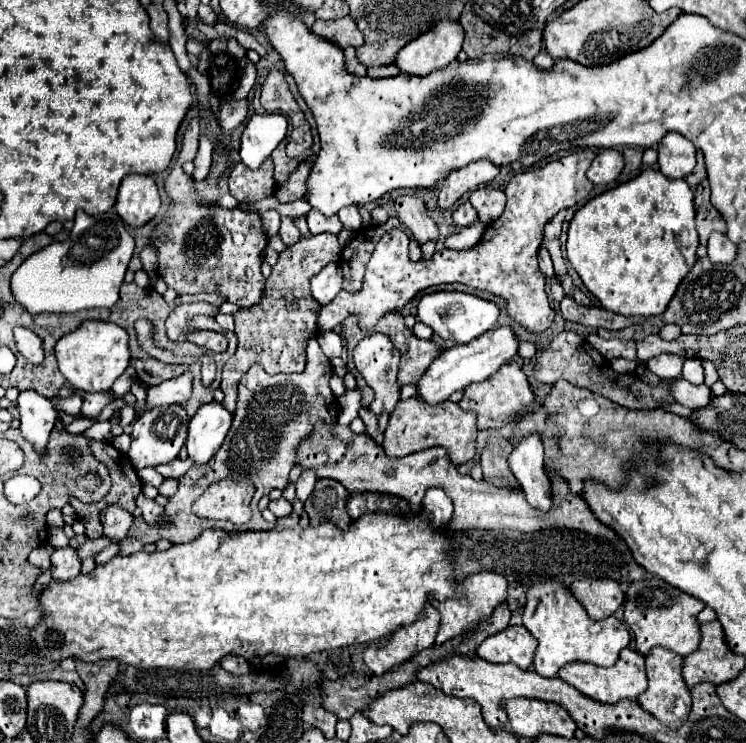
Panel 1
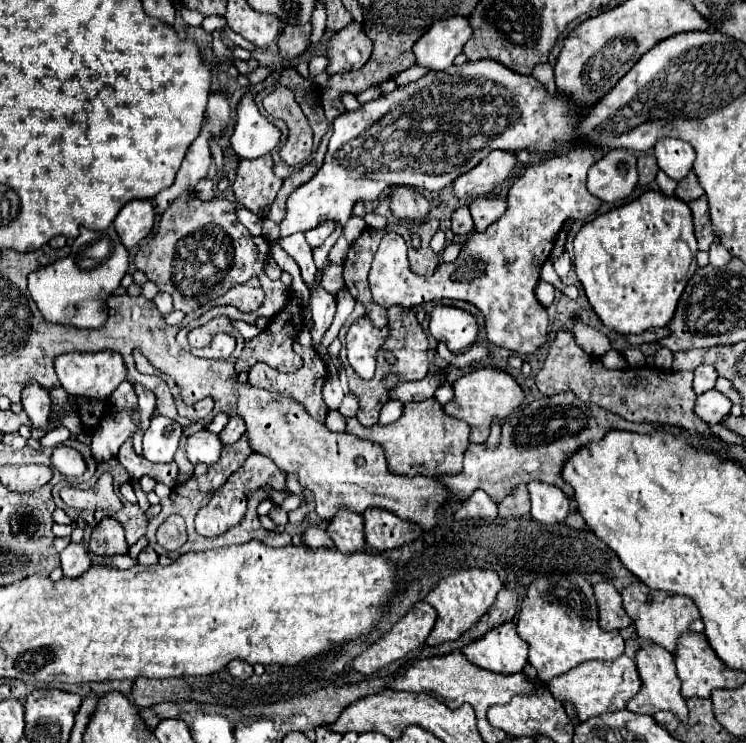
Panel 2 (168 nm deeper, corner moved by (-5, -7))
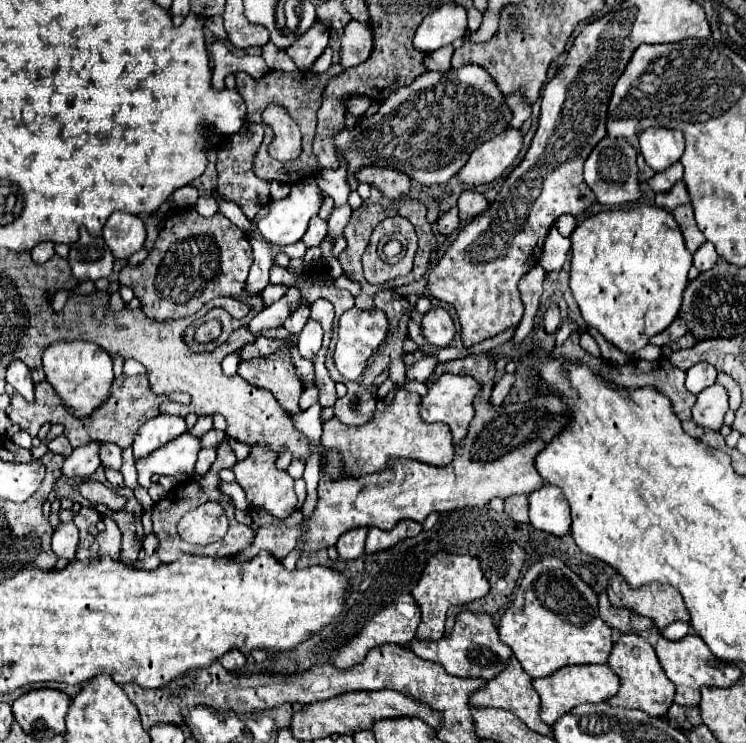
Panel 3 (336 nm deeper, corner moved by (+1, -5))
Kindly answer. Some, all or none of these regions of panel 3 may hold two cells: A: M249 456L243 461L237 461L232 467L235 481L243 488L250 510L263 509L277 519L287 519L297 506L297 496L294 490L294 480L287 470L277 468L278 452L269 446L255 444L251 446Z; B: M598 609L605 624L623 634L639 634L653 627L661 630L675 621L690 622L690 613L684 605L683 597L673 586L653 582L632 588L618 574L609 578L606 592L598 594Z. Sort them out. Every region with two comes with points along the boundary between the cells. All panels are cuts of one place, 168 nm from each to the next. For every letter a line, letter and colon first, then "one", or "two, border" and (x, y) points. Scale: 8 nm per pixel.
A: one
B: two, border (606, 592), (608, 600), (614, 606), (625, 606), (639, 612), (650, 618), (654, 626)

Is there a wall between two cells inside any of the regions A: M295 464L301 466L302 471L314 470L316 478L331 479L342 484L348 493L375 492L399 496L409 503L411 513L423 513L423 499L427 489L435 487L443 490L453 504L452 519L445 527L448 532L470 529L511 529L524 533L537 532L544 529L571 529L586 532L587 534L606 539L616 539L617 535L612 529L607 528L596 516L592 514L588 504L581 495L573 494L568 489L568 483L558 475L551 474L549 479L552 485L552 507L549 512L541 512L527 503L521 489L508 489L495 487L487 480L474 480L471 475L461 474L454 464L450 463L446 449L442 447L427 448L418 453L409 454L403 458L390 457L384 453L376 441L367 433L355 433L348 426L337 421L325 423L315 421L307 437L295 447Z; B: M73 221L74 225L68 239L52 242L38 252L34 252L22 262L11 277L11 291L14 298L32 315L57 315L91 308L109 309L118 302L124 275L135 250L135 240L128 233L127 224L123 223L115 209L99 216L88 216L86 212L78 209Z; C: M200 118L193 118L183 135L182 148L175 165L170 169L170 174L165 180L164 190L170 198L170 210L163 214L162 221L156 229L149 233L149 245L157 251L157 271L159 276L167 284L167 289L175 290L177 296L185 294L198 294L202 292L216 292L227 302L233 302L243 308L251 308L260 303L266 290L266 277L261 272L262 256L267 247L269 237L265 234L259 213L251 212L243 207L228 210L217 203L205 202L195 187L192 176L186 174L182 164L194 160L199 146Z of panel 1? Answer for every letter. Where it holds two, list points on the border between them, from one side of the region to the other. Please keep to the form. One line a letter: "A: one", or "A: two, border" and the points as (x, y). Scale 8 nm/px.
A: one
B: one
C: one

